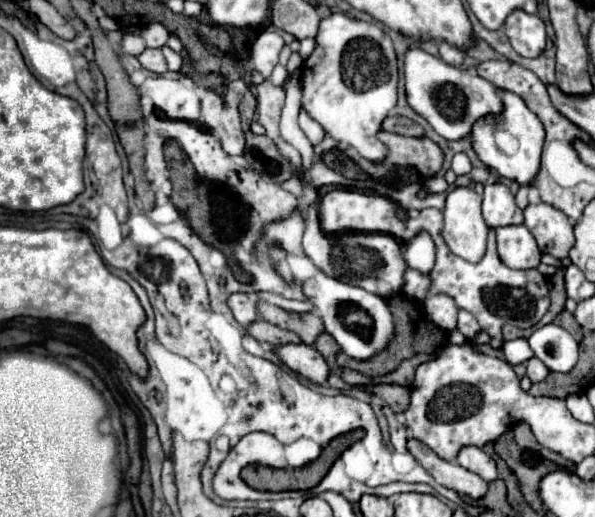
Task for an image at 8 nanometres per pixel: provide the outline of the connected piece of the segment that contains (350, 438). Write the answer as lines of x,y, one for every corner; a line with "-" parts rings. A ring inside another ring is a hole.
363,430
347,432
327,444
321,456
299,468
299,470
275,470
267,466
247,466
241,470
241,480
255,490
269,490
269,492
283,492
283,490
311,490
315,488
321,478
329,472
333,462
361,438

